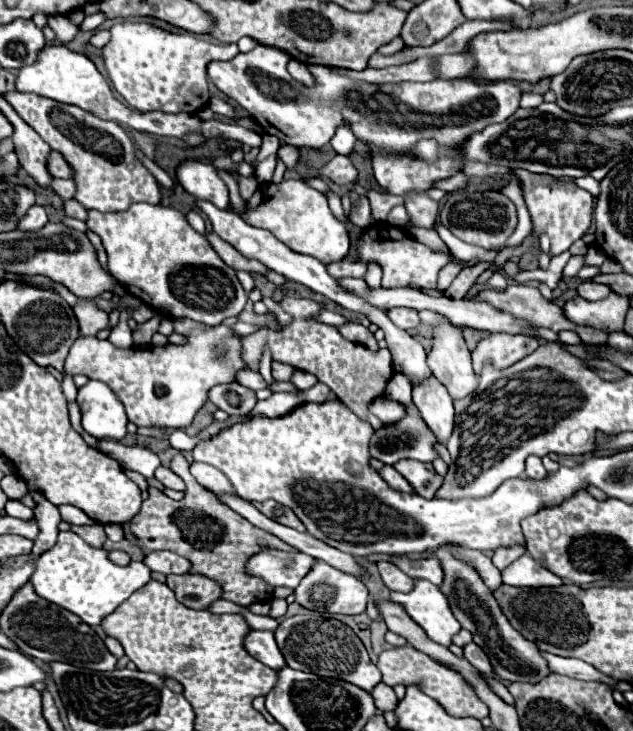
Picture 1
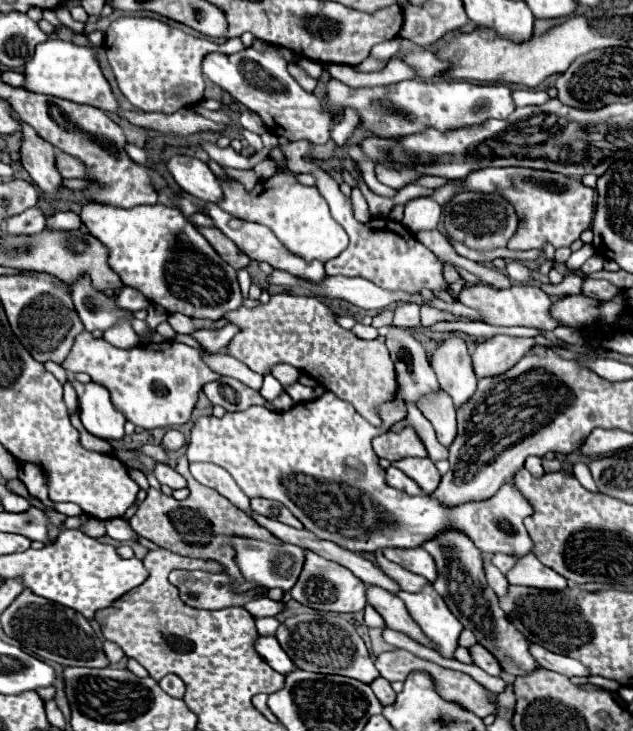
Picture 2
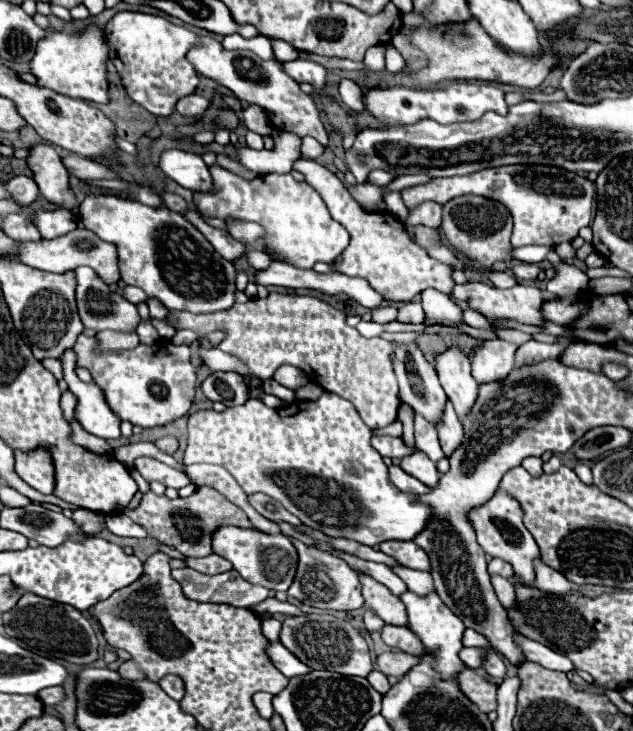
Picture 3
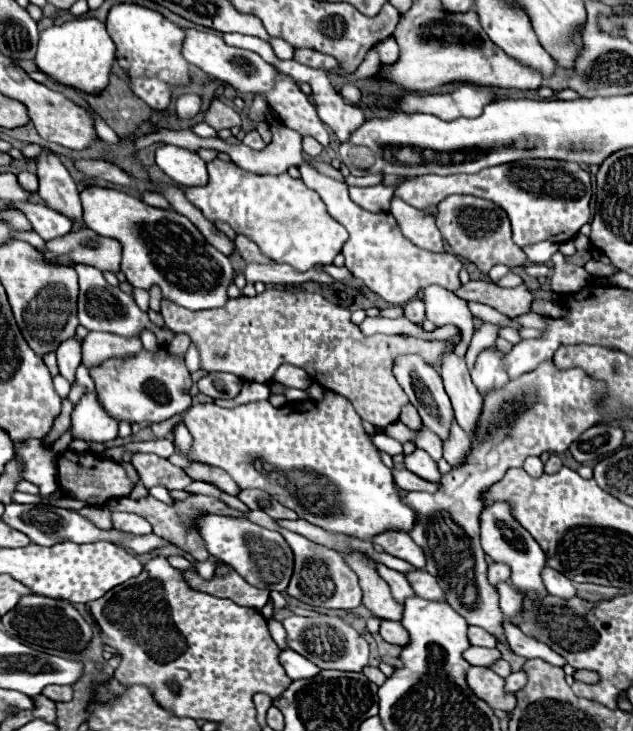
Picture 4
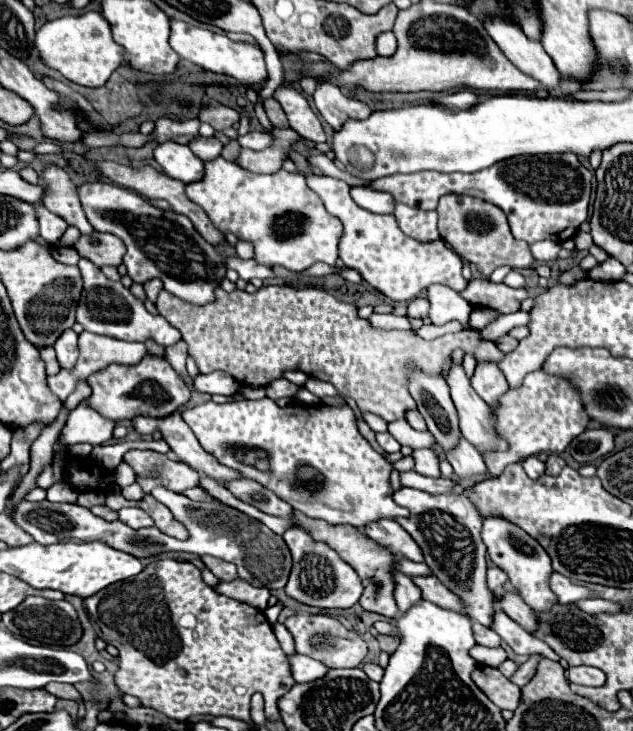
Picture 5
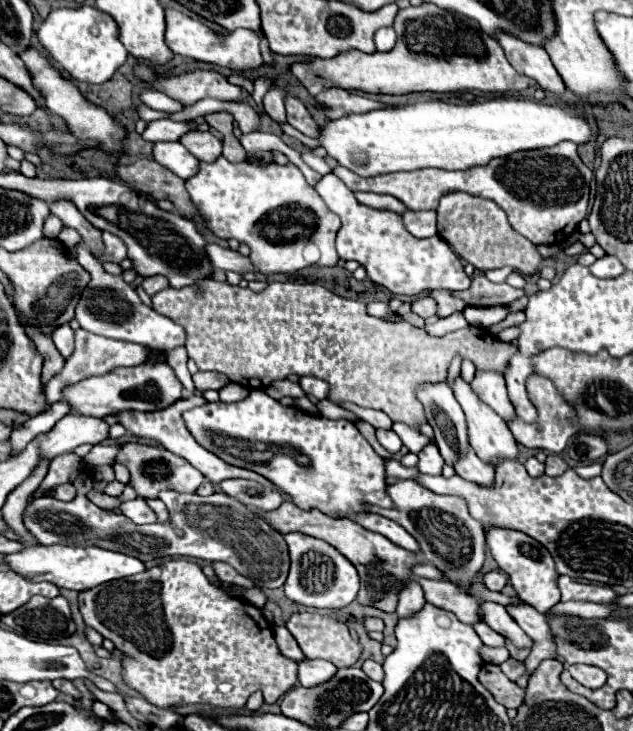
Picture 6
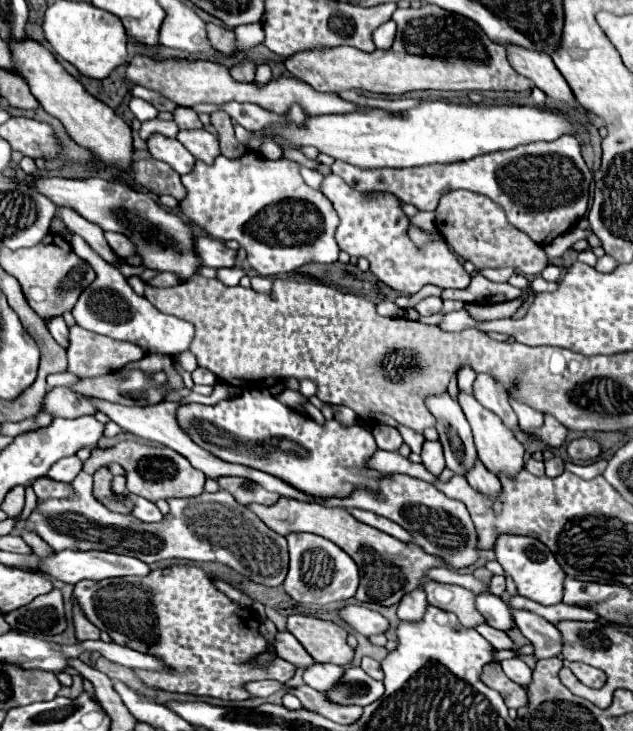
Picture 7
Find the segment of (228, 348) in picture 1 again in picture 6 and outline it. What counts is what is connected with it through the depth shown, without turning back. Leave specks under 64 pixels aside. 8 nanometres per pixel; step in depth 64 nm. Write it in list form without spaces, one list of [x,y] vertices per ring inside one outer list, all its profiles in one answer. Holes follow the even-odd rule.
[[[166,362],[140,364],[134,368],[116,368],[108,374],[92,376],[76,384],[70,384],[62,392],[62,400],[68,402],[70,412],[80,412],[80,414],[98,416],[98,418],[118,410],[142,410],[142,412],[162,410],[178,398],[182,398],[182,384]]]

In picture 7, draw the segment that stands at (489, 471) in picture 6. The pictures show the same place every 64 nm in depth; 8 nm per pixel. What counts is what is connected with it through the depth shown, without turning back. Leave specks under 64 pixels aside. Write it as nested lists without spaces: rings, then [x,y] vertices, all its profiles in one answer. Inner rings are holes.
[[[478,462],[470,472],[466,472],[466,480],[480,494],[486,494],[486,496],[492,496],[492,498],[500,496],[500,488],[502,488],[500,480],[492,472],[488,472],[482,462]]]

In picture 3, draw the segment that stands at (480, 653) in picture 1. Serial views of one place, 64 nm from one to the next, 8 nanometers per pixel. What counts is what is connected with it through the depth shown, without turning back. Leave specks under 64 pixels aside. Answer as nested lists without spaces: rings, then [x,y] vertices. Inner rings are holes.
[[[488,650],[488,658],[484,662],[484,668],[494,678],[506,678],[506,664],[504,664],[504,660],[494,650]]]

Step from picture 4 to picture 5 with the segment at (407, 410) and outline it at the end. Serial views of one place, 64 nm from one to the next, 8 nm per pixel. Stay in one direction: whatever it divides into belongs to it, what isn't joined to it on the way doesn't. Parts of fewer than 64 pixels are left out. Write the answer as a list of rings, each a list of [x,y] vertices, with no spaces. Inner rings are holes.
[[[411,410],[406,414],[405,419],[410,424],[410,426],[412,426],[412,428],[419,431],[427,430],[425,420],[418,411]]]

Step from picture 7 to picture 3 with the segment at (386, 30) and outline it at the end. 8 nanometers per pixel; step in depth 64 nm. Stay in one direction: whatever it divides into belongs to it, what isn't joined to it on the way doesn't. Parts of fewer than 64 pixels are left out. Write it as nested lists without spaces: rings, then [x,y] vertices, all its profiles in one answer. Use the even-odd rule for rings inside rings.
[[[392,42],[386,44],[386,70],[392,74],[400,74],[404,70],[404,58],[402,54],[394,48]]]

